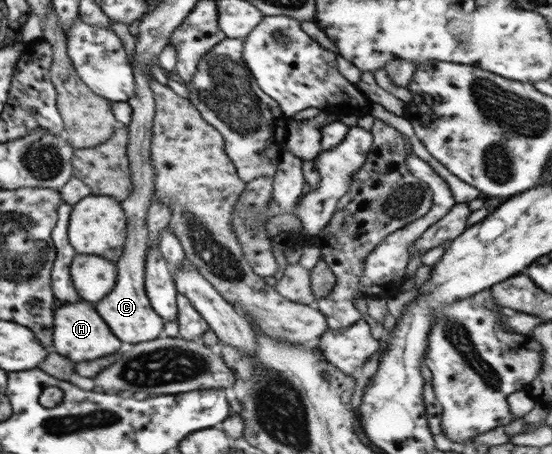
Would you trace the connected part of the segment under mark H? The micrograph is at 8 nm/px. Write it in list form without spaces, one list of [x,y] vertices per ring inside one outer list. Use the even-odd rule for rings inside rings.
[[[81,300],[77,303],[56,304],[54,309],[54,333],[52,336],[53,346],[57,354],[73,360],[73,362],[83,362],[83,360],[95,360],[101,356],[107,356],[109,352],[117,352],[121,348],[121,342],[109,332],[107,324],[103,322],[100,314],[95,312],[95,308],[87,301]]]

